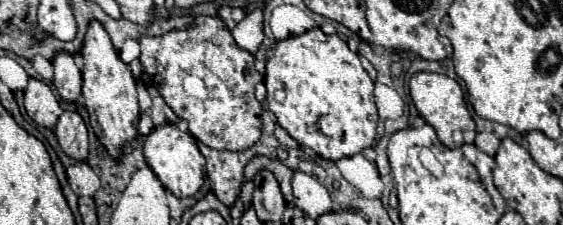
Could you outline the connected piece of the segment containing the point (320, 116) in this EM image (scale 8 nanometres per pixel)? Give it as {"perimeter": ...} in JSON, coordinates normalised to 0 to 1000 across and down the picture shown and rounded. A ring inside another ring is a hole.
{"perimeter":[[[568,120],[540,138],[540,156],[522,156],[501,182],[490,182],[483,236],[472,271],[472,440],[480,493],[490,511],[490,547],[504,564],[536,653],[558,662],[568,698],[600,716],[618,689],[643,680],[668,627],[668,556],[671,556],[671,493],[664,458],[664,360],[650,324],[639,280],[636,236],[622,227],[618,191],[607,182],[600,156],[579,156]],[[501,400],[506,440],[501,453],[487,440],[488,409]]]}

